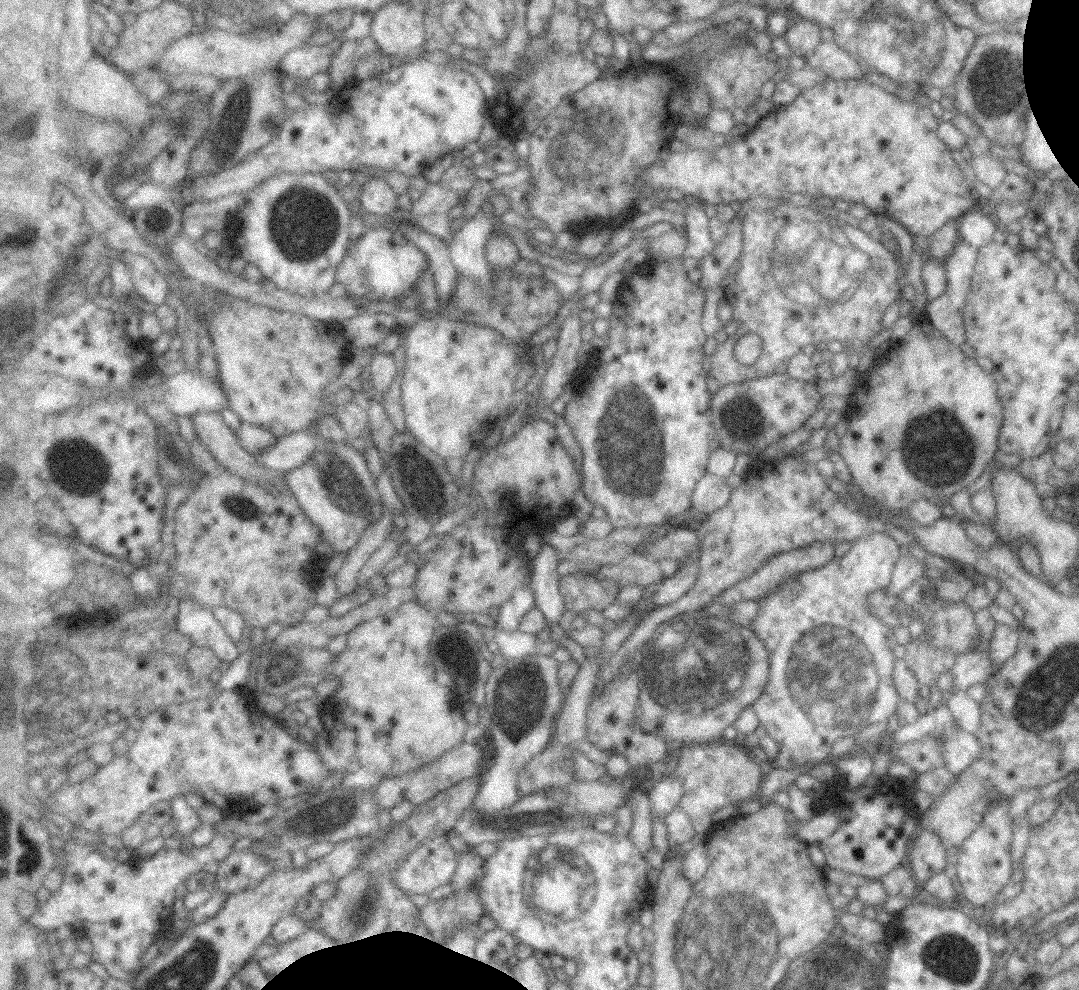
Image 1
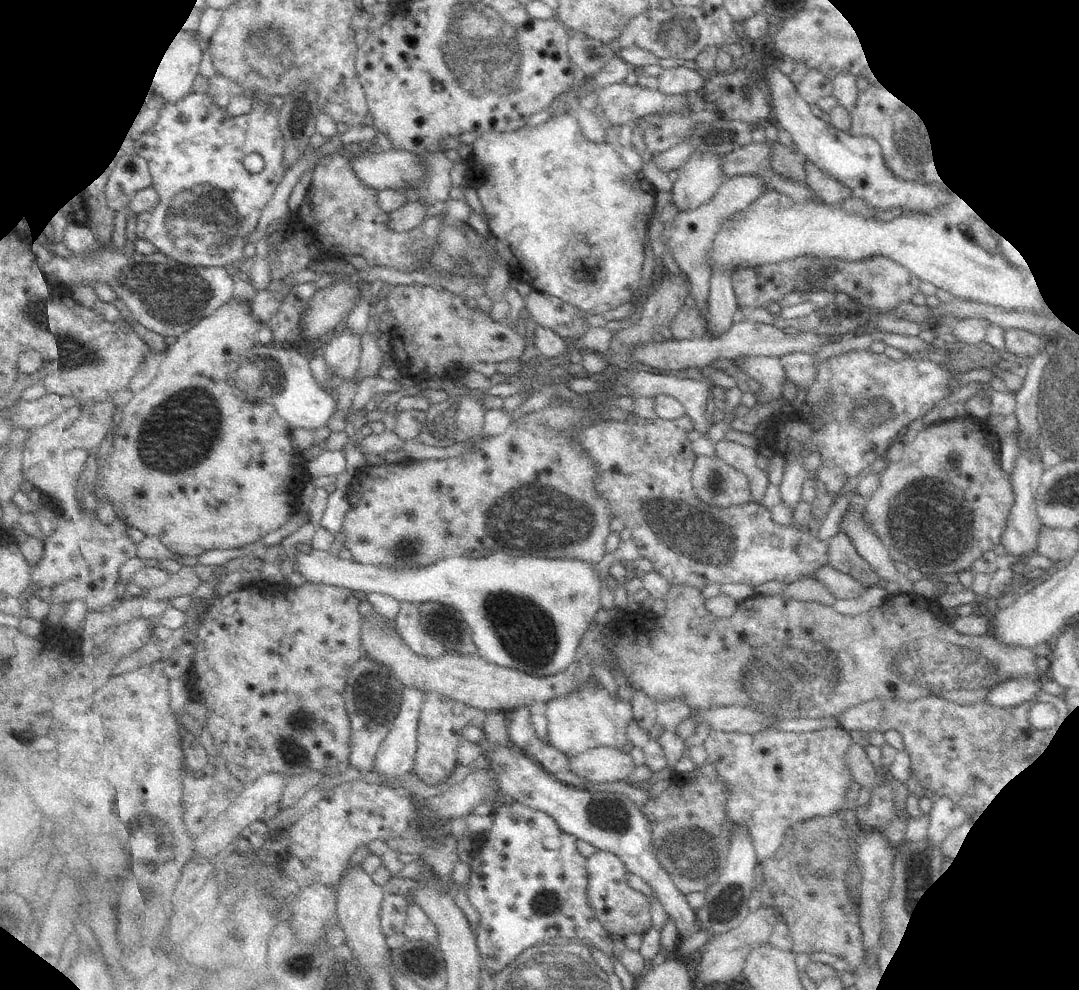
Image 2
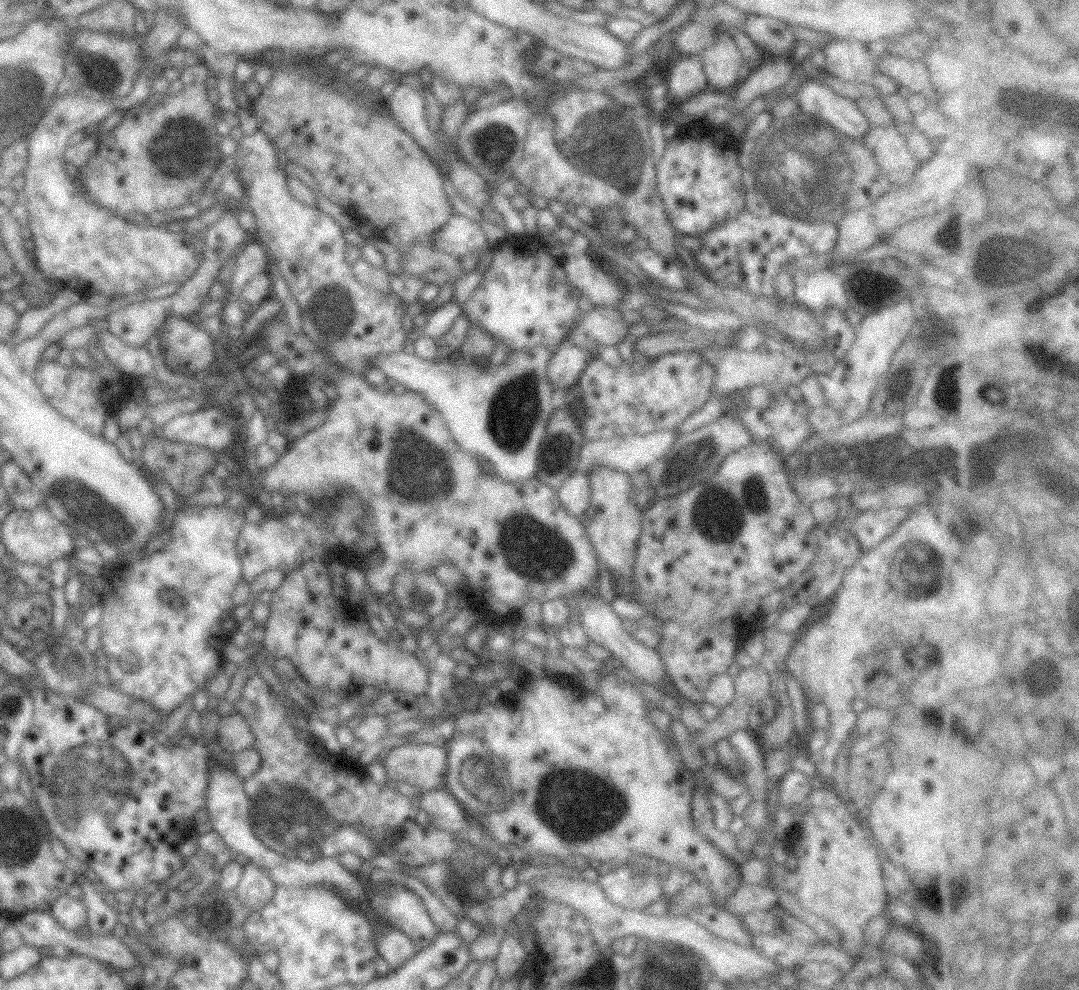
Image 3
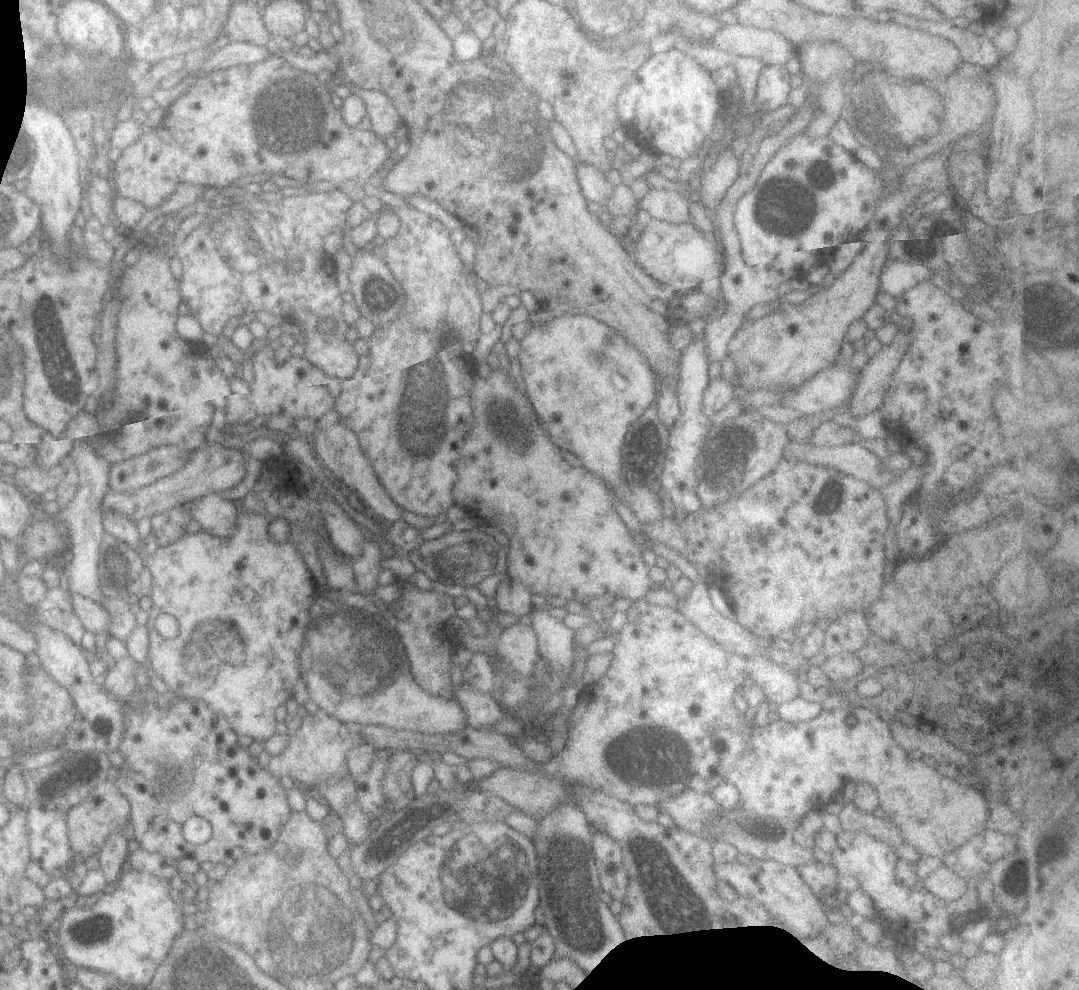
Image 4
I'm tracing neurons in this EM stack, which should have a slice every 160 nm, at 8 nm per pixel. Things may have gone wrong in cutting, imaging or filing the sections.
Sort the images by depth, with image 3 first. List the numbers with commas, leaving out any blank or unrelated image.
3, 2, 4, 1

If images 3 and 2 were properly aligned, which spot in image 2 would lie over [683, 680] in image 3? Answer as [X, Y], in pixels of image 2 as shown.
[207, 590]

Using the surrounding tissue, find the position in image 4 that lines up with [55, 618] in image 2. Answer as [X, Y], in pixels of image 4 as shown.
[905, 710]

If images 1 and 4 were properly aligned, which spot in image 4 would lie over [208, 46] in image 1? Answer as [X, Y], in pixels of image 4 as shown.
[883, 46]

